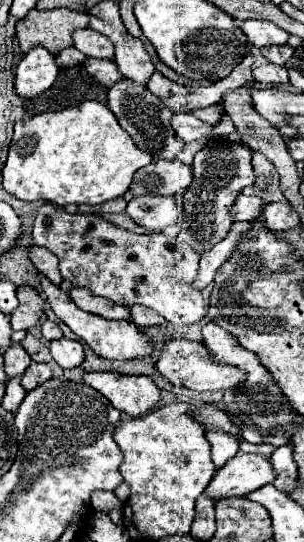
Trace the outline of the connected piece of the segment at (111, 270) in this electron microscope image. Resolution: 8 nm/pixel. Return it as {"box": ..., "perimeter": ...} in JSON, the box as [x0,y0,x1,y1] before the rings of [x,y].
{"box":[32,203,206,325],"perimeter":[[[44,203],[36,215],[32,239],[34,245],[50,249],[60,259],[66,289],[84,287],[124,307],[144,305],[174,325],[190,325],[206,317],[202,291],[192,287],[198,275],[200,253],[184,247],[176,237],[166,237],[164,233],[138,235],[100,215],[70,215],[62,207]]]}

